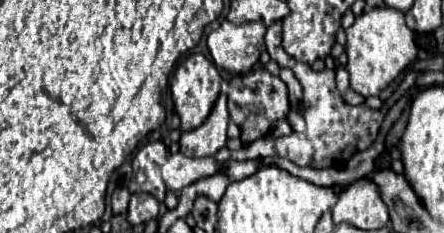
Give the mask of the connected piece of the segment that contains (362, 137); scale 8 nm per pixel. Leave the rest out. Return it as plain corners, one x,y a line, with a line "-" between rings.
275,22
267,28
267,34
265,34
265,46
267,46
267,52
269,56
281,66
281,68
291,68
297,76
297,80
301,82
303,86
303,116
305,116
305,122
307,122
307,130
305,130
305,136
309,138
309,142
313,144
315,148
315,154
313,154
313,162
311,166
313,168
329,168
333,166
333,160
339,158
347,148
349,152
353,150
353,146
357,146
357,152
359,150
367,150
375,138
377,138
377,132
379,132
379,126
383,122
383,116
385,112
395,104
395,100
399,100
403,94
411,94
411,88
413,88
413,82
415,82
415,72
409,72
405,74
403,82
399,84
399,88
393,92
391,98
385,100
383,108
381,110
371,110
369,106
361,104
361,106
349,106
337,86
335,86
335,72
333,70
323,70
323,72
315,72
311,70
309,64
303,64
303,62
297,62
293,60
285,50
283,50
283,44
281,44
281,22

